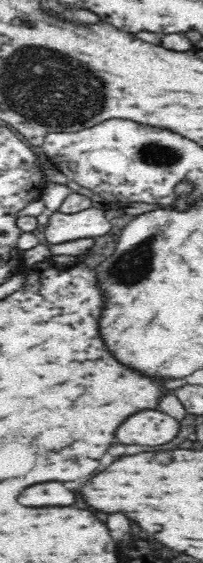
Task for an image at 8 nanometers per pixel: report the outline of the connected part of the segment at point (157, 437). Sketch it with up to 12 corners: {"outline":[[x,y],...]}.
{"outline":[[148,409],[116,431],[124,445],[164,445],[180,423]]}

